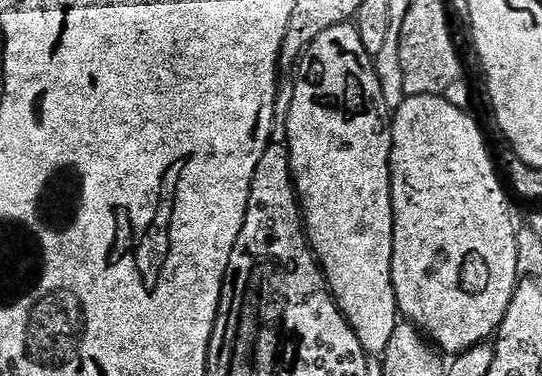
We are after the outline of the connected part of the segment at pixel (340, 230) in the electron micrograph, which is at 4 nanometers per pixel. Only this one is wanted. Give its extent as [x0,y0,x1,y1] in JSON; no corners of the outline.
[283,23,399,358]

